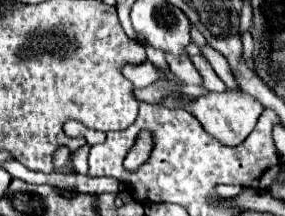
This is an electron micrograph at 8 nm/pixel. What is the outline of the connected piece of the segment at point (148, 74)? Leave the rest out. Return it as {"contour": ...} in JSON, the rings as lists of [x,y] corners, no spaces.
{"contour":[[[145,62],[141,66],[125,66],[123,68],[123,76],[129,78],[133,82],[135,88],[145,88],[149,84],[153,84],[155,80],[161,80],[161,72],[157,72],[151,62]]]}

